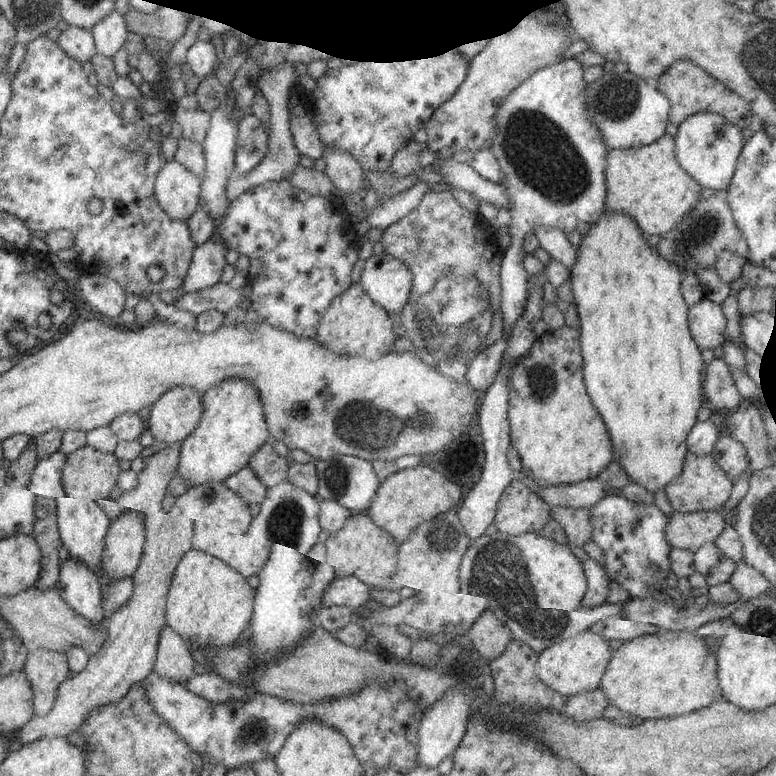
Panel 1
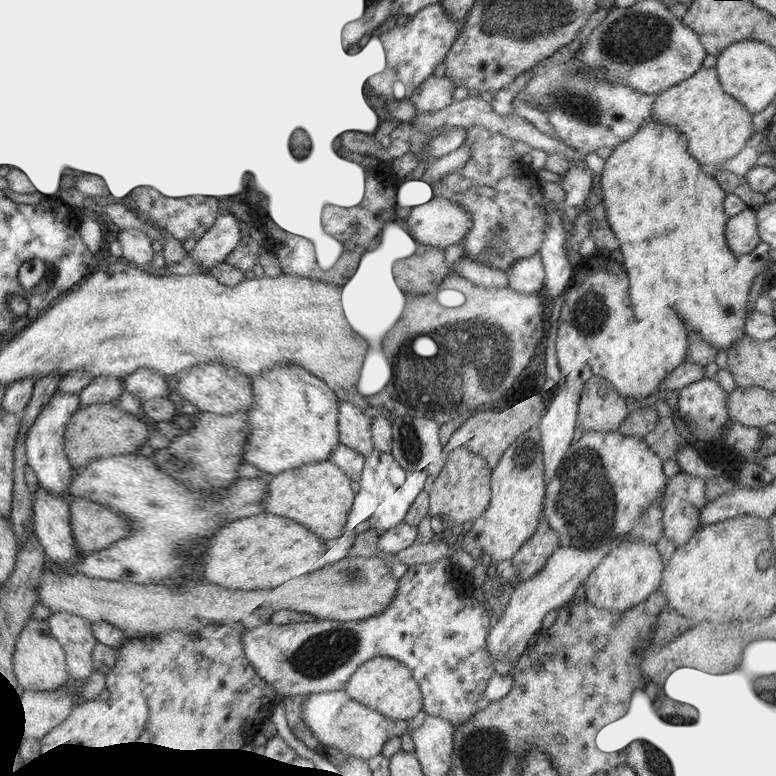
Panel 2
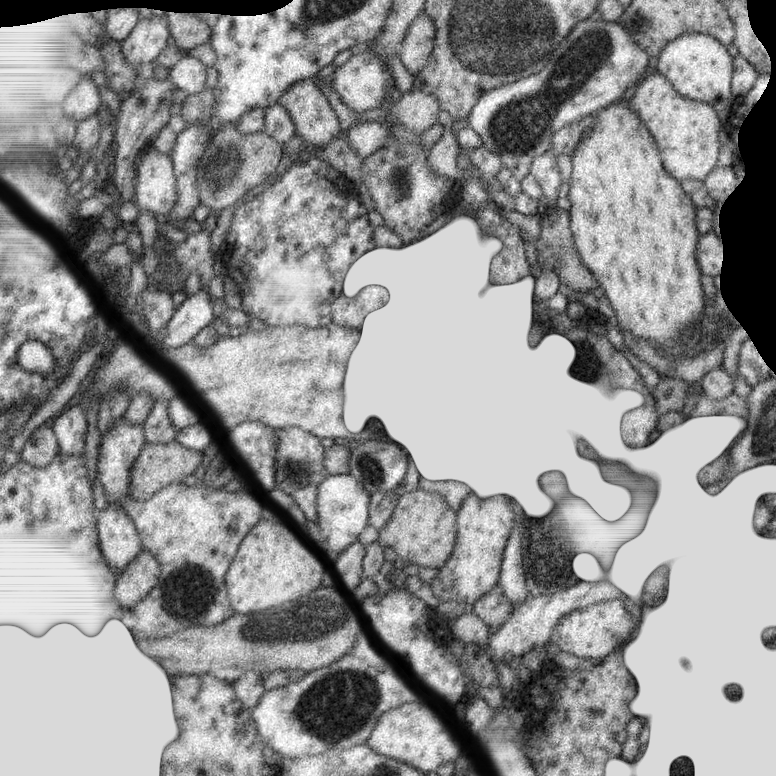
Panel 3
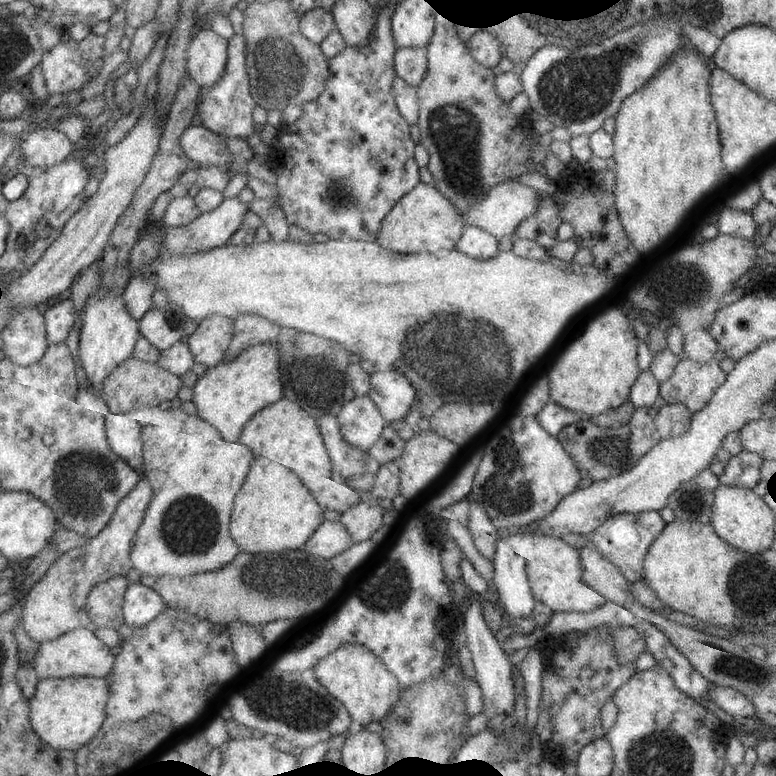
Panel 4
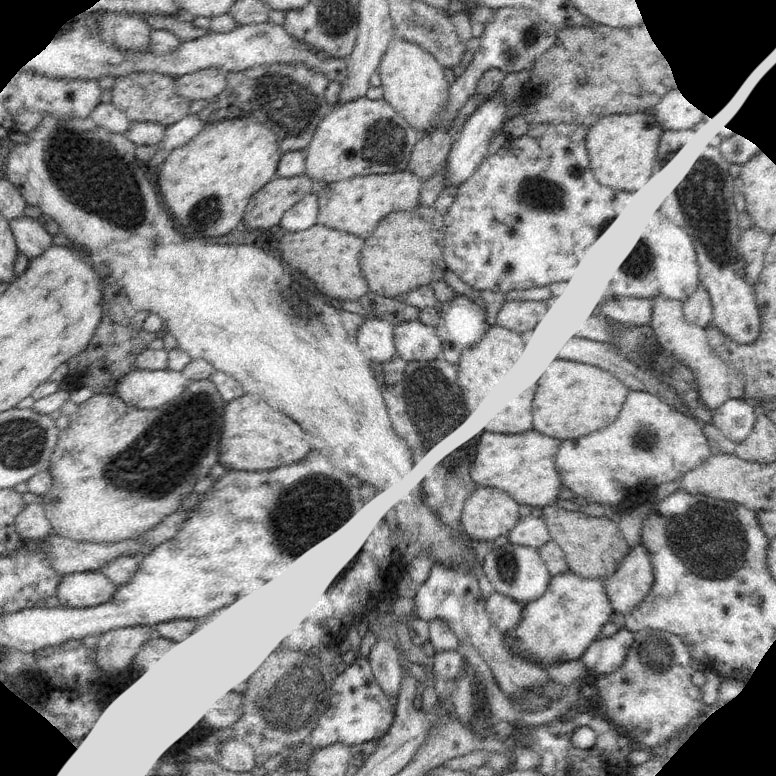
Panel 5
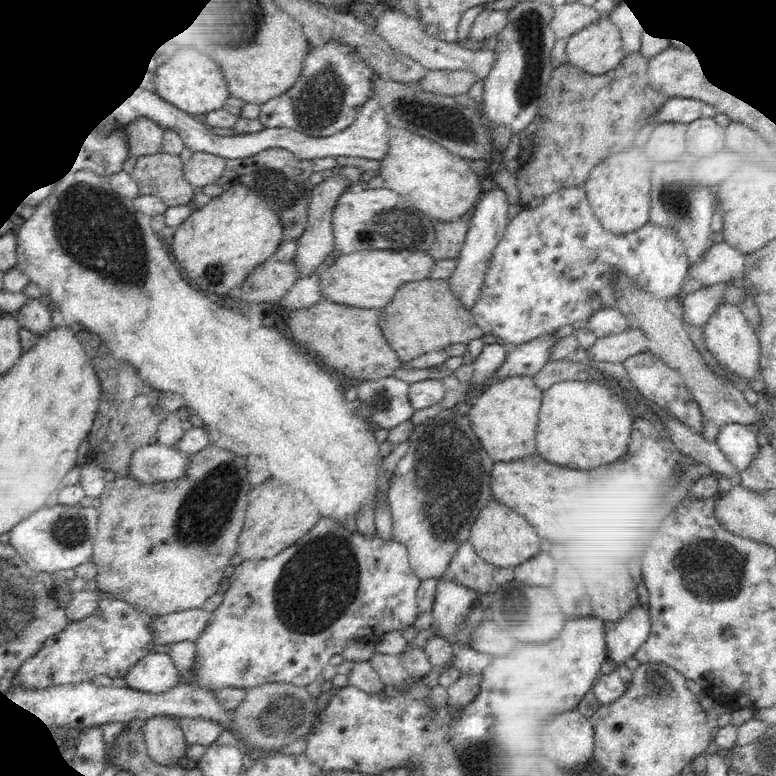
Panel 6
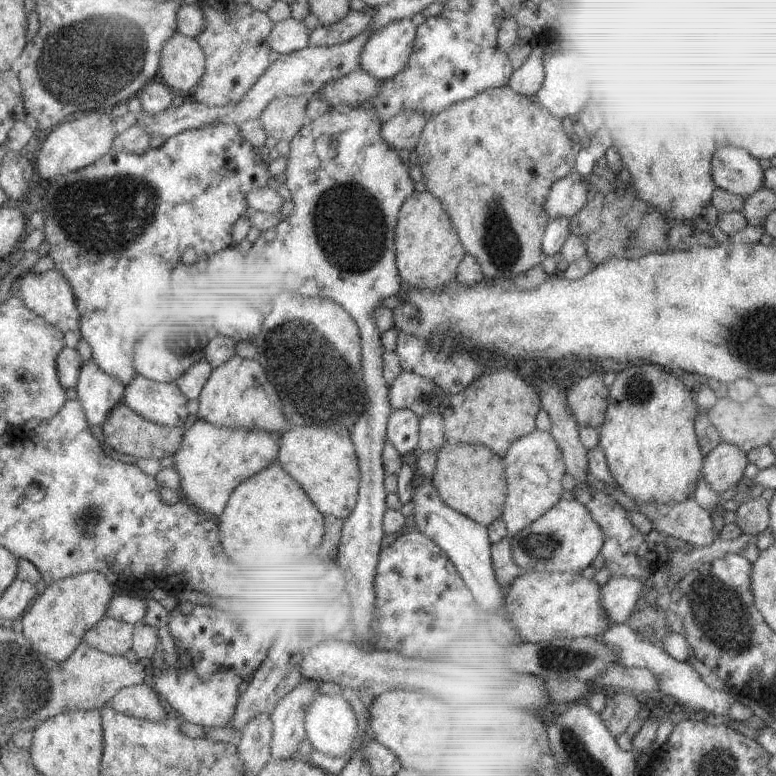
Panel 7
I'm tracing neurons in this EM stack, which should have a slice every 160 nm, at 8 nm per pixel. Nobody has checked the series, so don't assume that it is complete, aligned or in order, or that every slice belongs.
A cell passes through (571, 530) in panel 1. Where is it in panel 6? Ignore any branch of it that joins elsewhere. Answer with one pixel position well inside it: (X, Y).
(278, 176)

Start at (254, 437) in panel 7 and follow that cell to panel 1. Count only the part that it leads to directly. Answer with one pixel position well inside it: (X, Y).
(233, 425)

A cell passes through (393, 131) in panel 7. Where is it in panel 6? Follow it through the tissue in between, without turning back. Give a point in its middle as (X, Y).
(189, 625)

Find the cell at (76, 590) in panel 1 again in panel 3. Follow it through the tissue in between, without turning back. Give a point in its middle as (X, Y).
(117, 539)

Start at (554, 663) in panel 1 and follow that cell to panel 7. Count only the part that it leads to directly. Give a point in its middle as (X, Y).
(542, 606)

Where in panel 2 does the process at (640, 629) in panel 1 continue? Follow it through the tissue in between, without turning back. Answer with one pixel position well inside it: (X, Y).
(763, 503)

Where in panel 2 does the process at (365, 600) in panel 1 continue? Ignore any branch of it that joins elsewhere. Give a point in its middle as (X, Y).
(394, 540)

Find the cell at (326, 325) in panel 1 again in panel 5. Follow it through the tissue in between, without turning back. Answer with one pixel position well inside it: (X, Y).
(260, 435)

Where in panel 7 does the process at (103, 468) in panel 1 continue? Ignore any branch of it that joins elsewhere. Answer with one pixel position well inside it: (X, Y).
(125, 431)

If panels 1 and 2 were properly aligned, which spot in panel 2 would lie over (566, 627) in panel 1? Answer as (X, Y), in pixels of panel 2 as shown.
(619, 531)

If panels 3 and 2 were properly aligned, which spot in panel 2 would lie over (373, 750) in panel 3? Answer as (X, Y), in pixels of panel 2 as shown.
(360, 699)

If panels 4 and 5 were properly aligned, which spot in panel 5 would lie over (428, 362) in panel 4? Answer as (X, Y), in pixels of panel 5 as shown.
(332, 332)

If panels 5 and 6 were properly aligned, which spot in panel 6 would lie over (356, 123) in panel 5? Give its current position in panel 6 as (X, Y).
(351, 208)

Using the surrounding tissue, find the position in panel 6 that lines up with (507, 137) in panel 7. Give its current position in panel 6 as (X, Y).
(138, 542)

